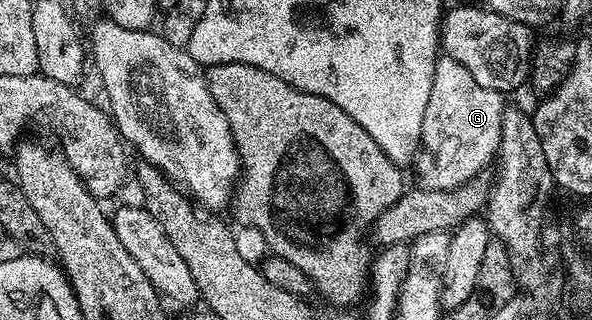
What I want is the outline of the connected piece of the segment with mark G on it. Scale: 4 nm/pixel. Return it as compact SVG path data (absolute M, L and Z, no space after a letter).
M442 54L434 63L431 93L428 94L428 106L424 109L424 122L420 130L418 155L412 161L412 169L418 175L417 183L423 188L432 190L452 190L478 175L487 167L486 163L493 161L498 153L498 143L501 140L501 122L508 104L504 102L503 93L488 90L460 66L451 56Z

